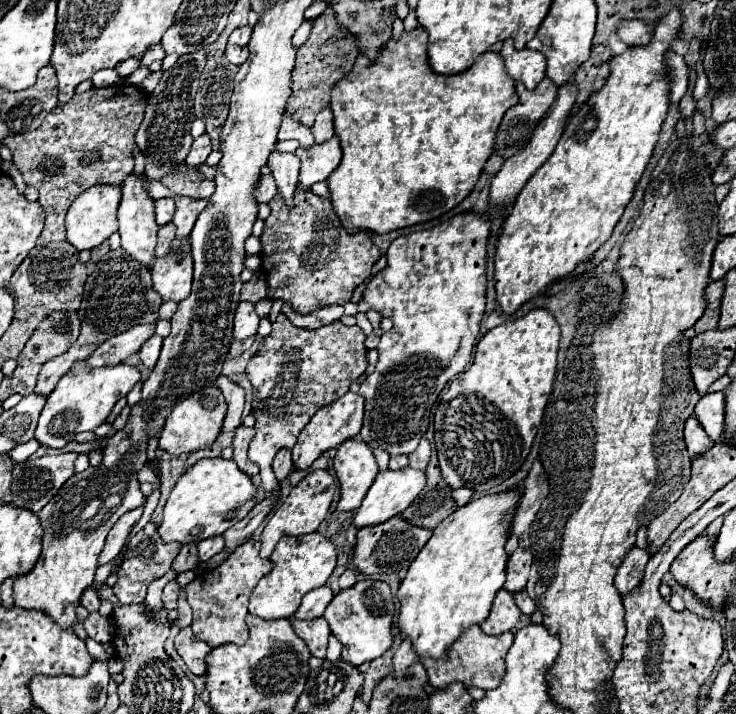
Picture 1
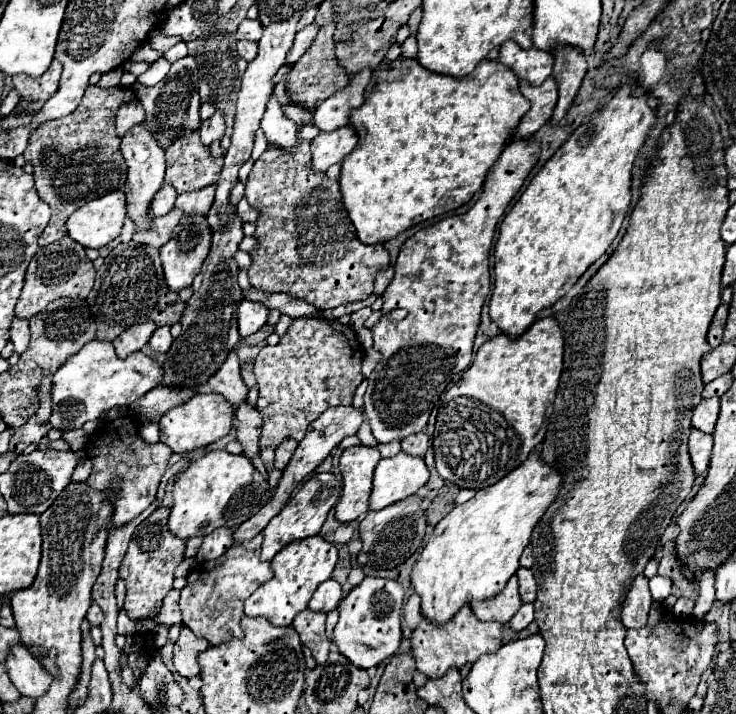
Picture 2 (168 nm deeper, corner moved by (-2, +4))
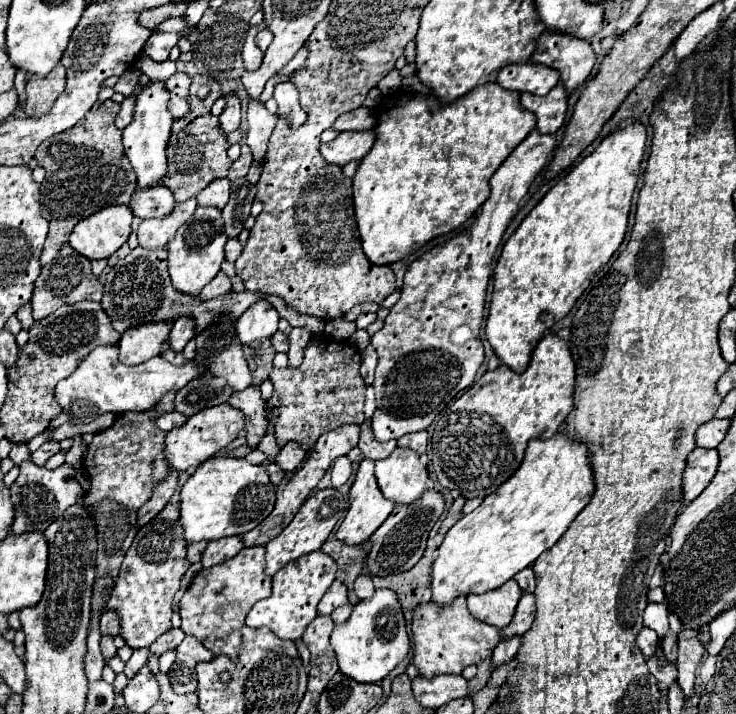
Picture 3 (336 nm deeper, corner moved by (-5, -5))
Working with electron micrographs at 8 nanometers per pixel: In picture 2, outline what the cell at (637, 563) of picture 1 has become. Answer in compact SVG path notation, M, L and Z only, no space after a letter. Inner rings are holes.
M640 575L634 579L634 587L628 591L628 597L622 605L622 623L626 629L640 629L646 625L648 609L652 605L648 579Z

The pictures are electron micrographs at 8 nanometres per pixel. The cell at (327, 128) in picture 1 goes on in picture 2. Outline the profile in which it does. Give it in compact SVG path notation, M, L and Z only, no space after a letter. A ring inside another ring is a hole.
M362 69L360 73L356 73L342 91L328 97L314 111L314 123L322 131L334 131L338 127L348 125L350 123L350 111L364 103L364 89L370 81L370 75L372 75L372 69Z

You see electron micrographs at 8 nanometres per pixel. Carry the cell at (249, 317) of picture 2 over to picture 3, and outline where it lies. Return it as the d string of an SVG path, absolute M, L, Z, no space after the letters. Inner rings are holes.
M261 300L247 308L247 312L237 318L235 322L237 338L241 340L241 344L269 338L277 332L277 322L279 322L277 310L267 300Z

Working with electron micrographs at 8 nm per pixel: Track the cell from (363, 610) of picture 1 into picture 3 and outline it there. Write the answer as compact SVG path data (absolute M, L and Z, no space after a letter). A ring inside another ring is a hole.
M389 588L375 590L371 598L353 606L349 620L331 634L339 670L357 682L381 682L409 652L409 636L397 594Z

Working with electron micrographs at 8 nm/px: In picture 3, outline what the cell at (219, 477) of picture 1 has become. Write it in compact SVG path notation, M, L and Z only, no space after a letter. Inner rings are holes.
M209 458L205 460L195 474L185 482L181 488L181 516L179 524L183 528L183 538L191 542L201 540L219 540L223 536L243 536L245 532L253 530L257 524L261 524L275 506L275 486L269 482L267 470L263 466L249 464L245 458Z

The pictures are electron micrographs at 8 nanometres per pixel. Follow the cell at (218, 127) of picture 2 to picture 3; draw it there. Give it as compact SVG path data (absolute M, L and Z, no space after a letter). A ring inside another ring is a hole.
M229 94L227 98L229 98L229 100L227 100L227 106L225 106L225 110L221 112L221 116L219 116L219 128L221 128L221 132L225 132L225 134L237 130L237 128L239 128L239 120L241 120L241 106L239 106L237 96Z

